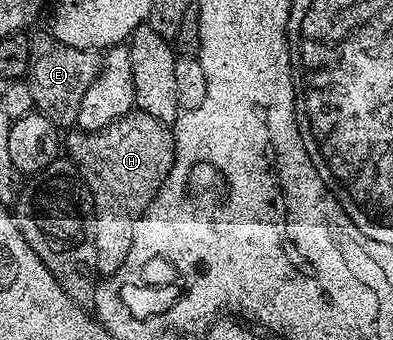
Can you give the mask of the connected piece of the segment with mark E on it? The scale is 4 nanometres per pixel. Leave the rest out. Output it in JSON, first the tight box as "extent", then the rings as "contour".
{"extent":[28,30,99,130],"contour":[[[50,30],[38,32],[35,36],[31,35],[29,50],[28,83],[32,90],[35,109],[48,117],[59,130],[77,125],[80,102],[84,102],[88,86],[92,86],[92,82],[98,76],[99,53],[76,50],[76,46],[64,46],[64,42],[57,40]]]}

